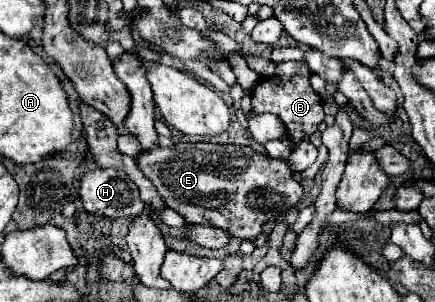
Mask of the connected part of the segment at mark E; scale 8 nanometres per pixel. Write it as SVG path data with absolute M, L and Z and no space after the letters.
M175 144L171 148L153 148L137 156L139 170L153 182L167 208L179 212L189 224L211 224L227 230L235 238L255 238L267 220L279 220L303 194L303 186L293 180L293 170L285 160L257 154L251 146L233 144Z

